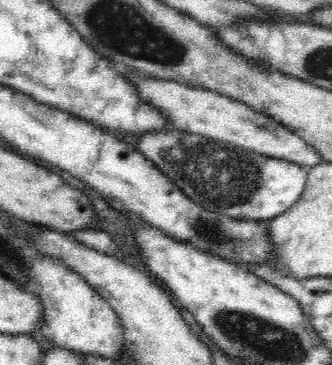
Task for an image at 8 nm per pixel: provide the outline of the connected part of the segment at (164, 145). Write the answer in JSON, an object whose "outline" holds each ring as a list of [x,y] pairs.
{"outline":[[[178,129],[144,132],[142,136],[121,136],[118,139],[138,150],[153,166],[162,172],[190,201],[202,206],[203,210],[218,212],[235,220],[269,221],[286,212],[303,195],[308,169],[301,165],[278,158],[266,158],[262,154],[232,146],[229,142],[214,140],[200,134]]]}

